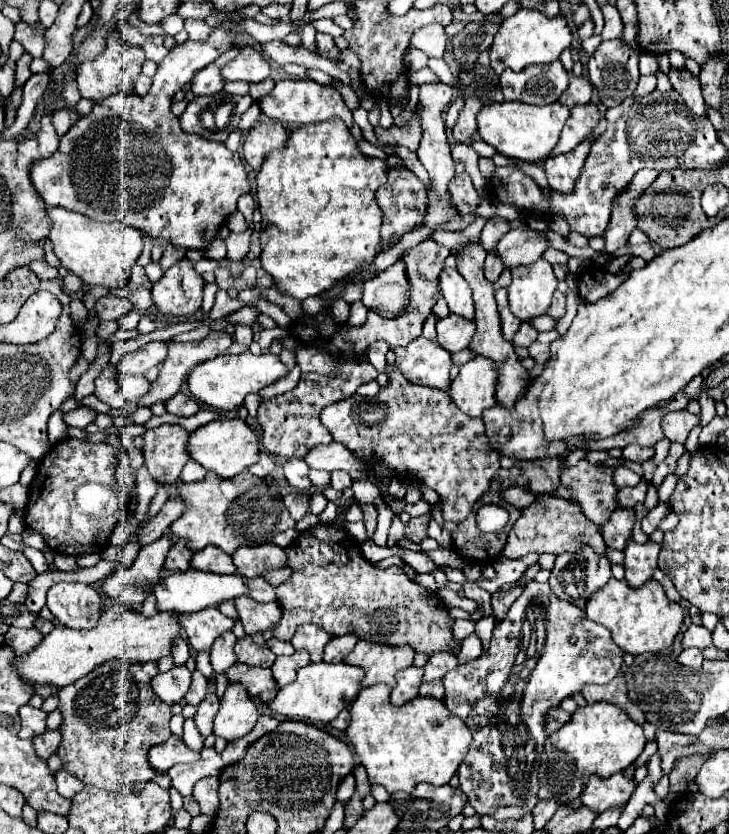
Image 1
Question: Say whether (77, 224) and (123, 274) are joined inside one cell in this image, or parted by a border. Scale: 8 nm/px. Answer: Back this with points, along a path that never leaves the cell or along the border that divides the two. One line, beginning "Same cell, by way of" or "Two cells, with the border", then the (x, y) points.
Same cell, by way of (122, 274)

